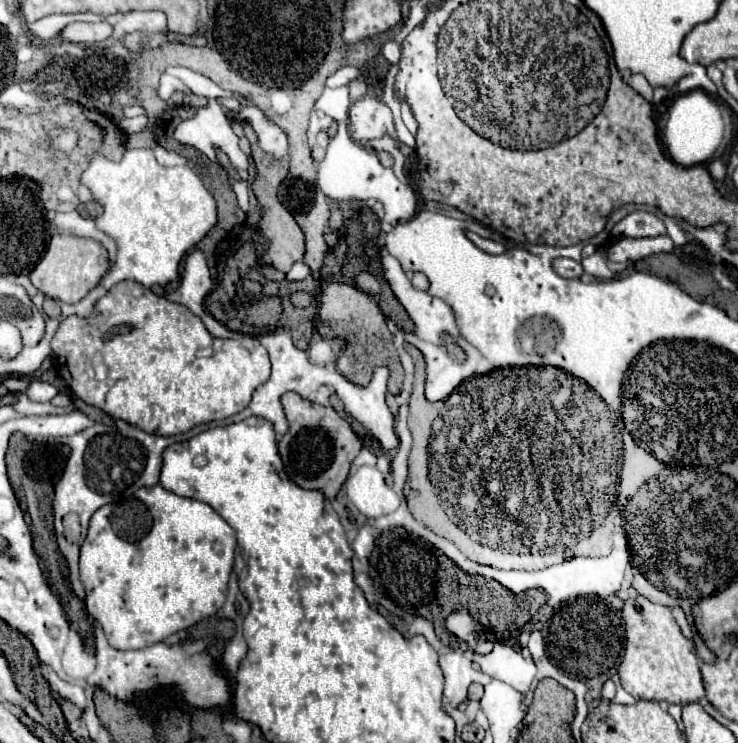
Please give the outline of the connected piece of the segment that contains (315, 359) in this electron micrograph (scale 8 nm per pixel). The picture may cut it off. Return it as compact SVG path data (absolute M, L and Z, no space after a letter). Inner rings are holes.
M315 329L309 341L309 361L315 365L325 365L325 363L335 363L339 353L343 351L343 343L339 339L323 339Z

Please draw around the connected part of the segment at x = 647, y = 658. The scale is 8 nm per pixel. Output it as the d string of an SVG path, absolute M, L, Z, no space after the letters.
M637 595L625 601L621 614L625 625L624 655L619 665L623 689L635 699L645 701L667 701L673 705L699 703L705 697L705 689L699 659L693 651L695 645L681 633L679 625L673 621L671 609Z

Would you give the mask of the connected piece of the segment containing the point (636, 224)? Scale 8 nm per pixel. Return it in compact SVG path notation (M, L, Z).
M635 211L631 215L627 215L625 219L621 219L611 233L615 237L657 237L657 235L665 235L665 225L663 221L659 221L653 213L647 211Z

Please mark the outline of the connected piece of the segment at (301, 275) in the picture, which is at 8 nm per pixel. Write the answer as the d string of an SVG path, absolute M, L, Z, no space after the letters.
M299 261L299 263L295 263L293 269L287 273L287 279L291 279L291 281L301 281L301 279L305 279L309 273L311 273L309 265L305 265L303 261Z

